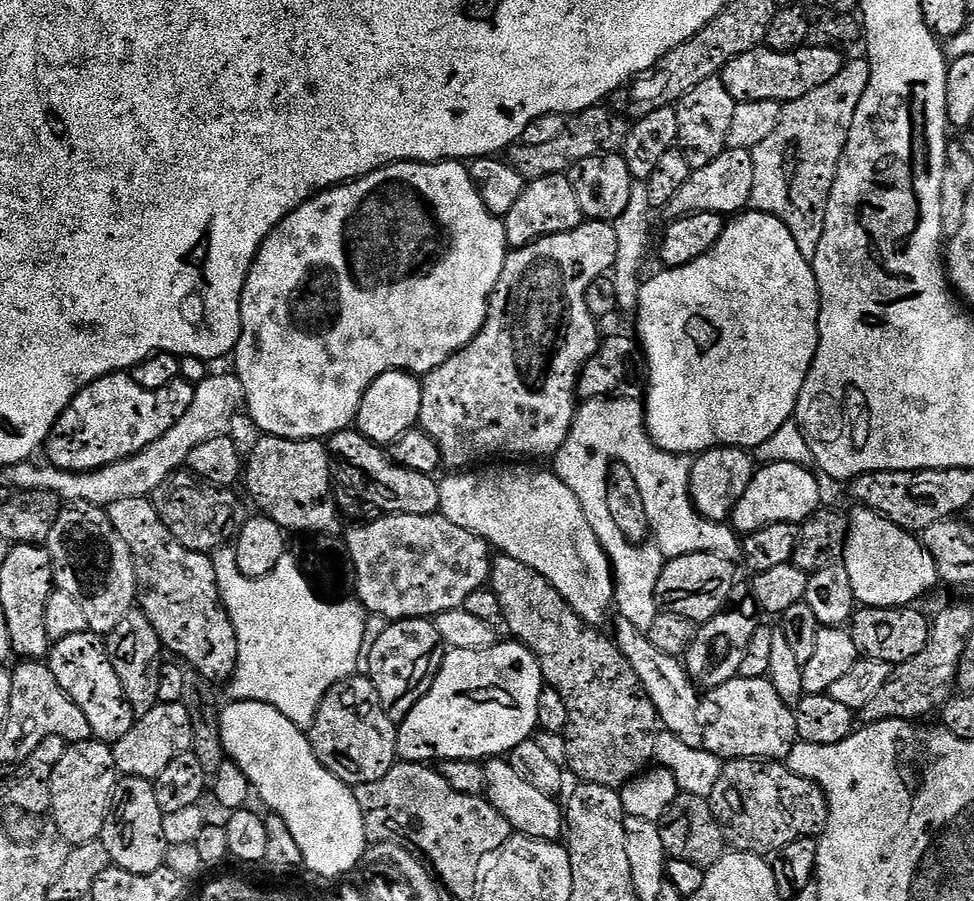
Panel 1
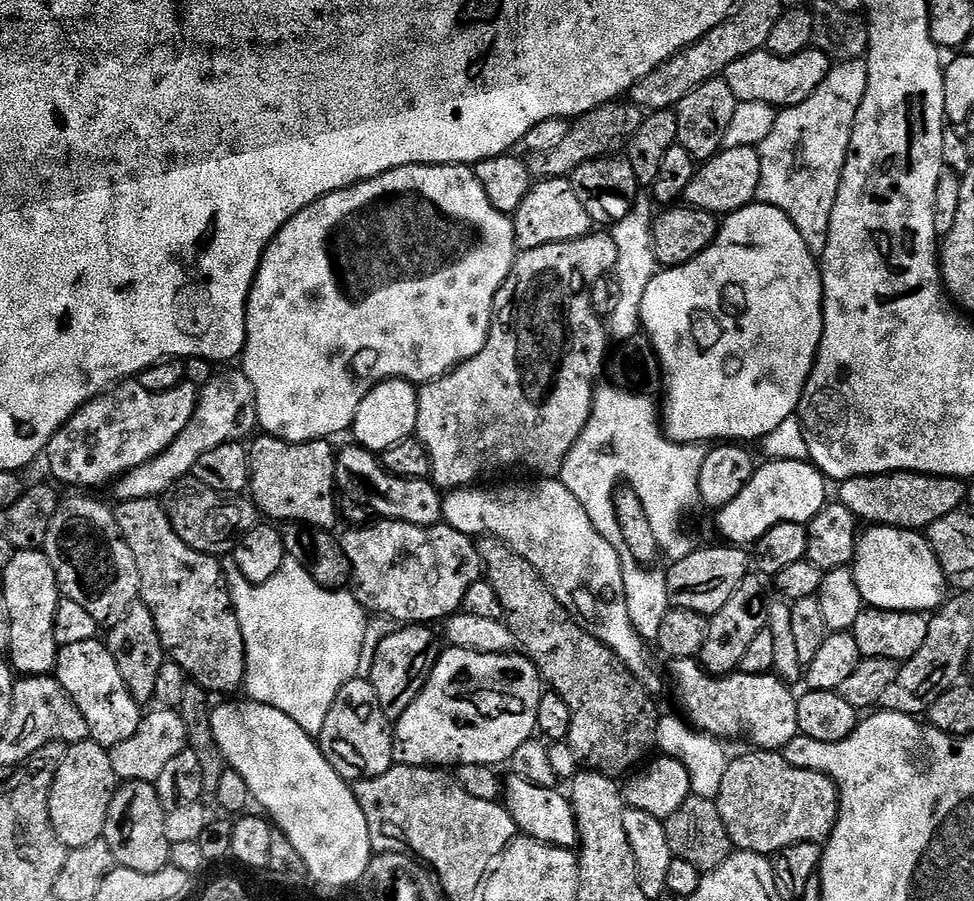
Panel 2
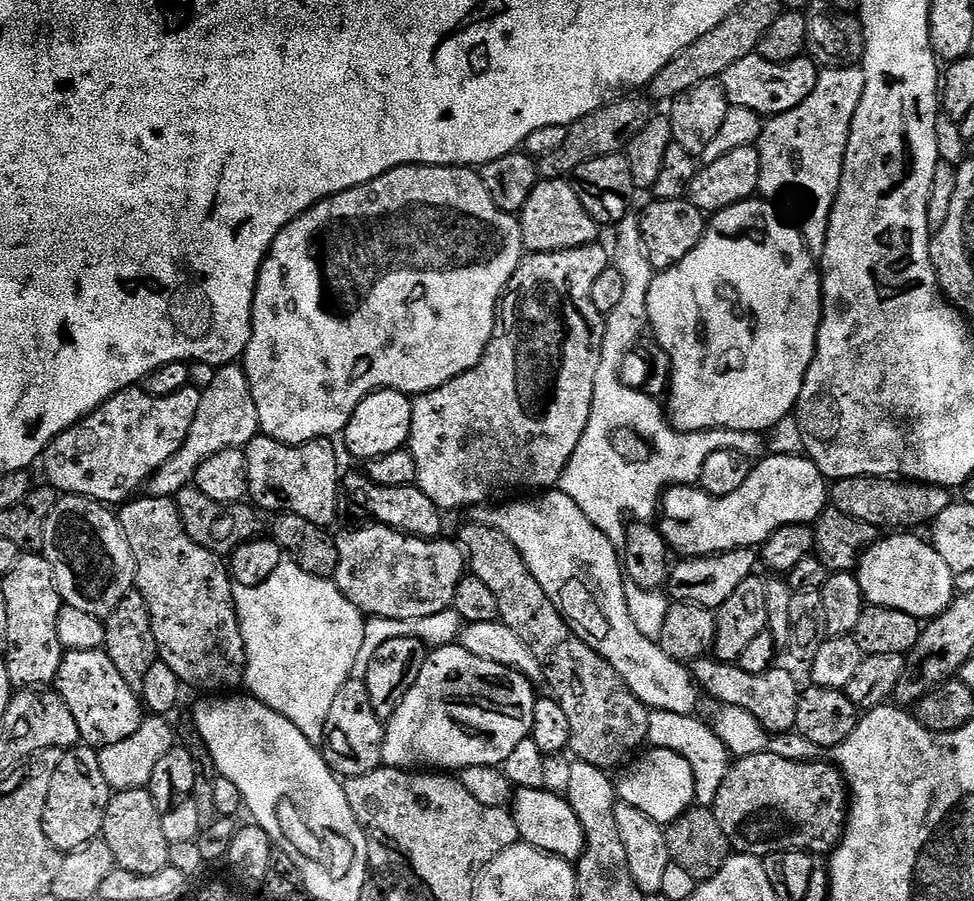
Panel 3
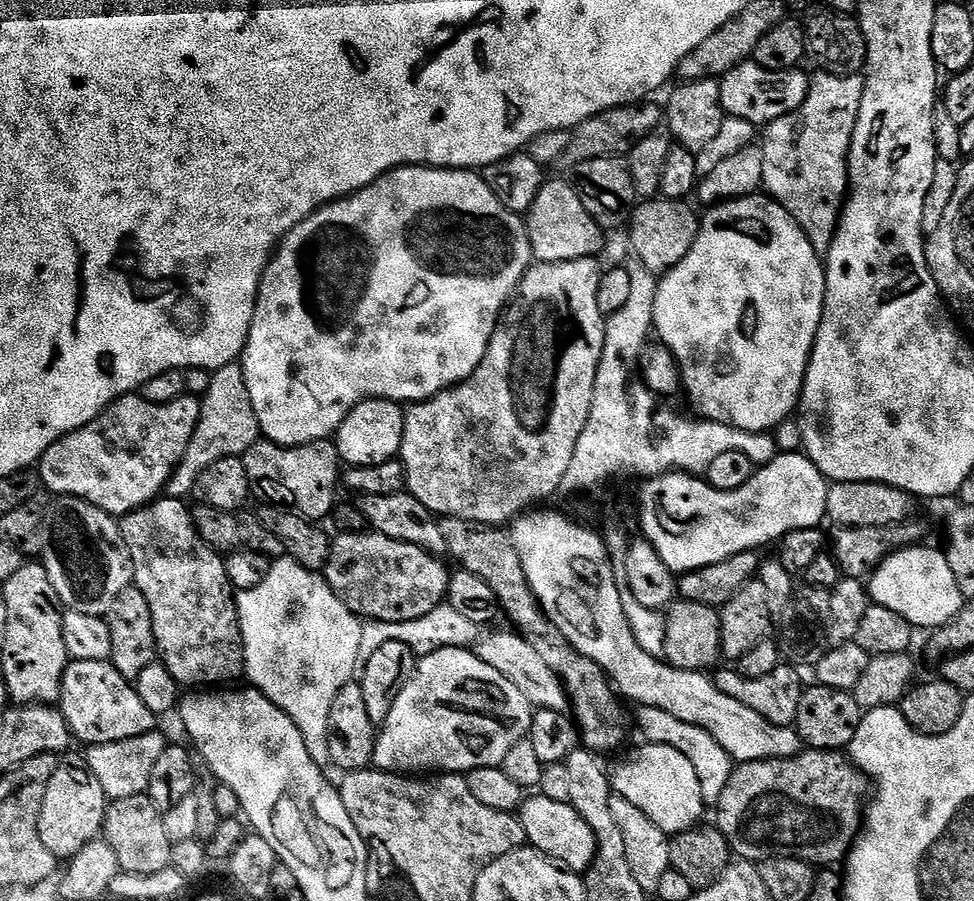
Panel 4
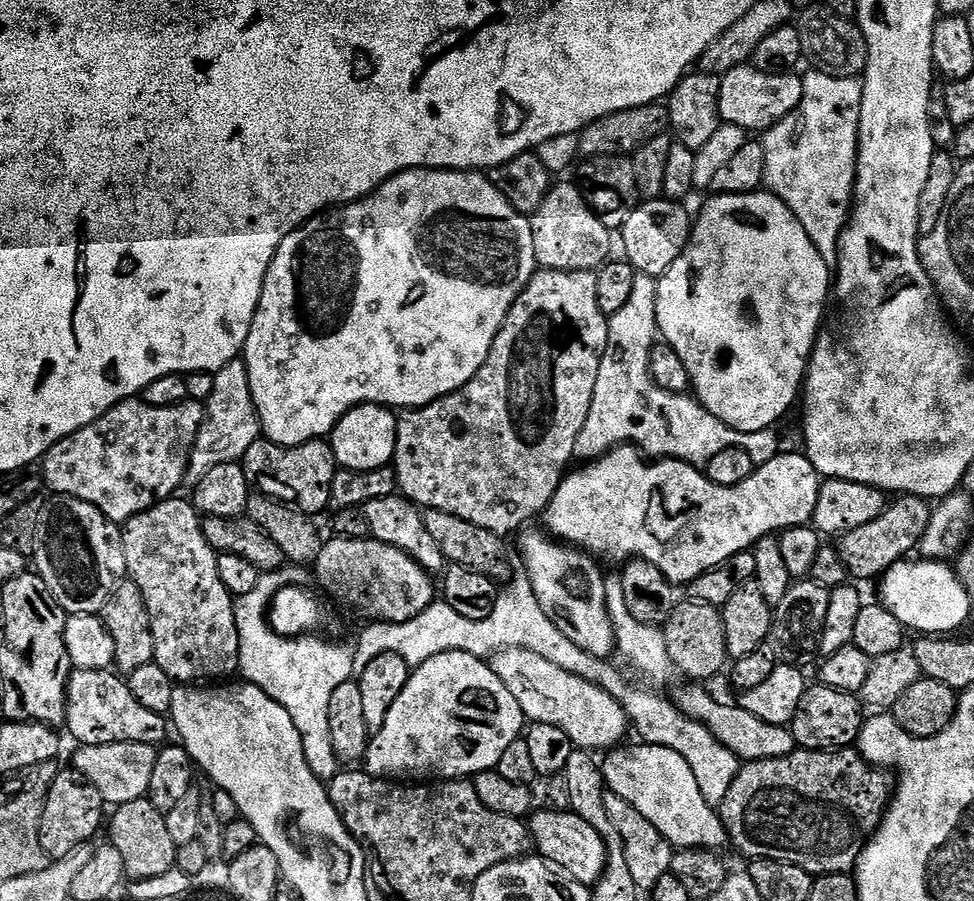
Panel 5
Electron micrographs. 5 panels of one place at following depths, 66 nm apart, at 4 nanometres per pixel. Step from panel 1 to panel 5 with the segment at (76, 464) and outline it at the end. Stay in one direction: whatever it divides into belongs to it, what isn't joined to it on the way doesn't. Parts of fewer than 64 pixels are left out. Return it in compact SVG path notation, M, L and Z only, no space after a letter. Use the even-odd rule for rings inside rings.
M143 398L124 400L109 412L102 414L90 426L82 426L74 434L62 438L46 453L42 461L42 475L49 493L78 498L90 502L108 520L124 525L136 514L150 510L164 500L171 500L181 491L184 475L198 438L198 430L204 425L206 408L197 400L183 400L178 406L150 406Z

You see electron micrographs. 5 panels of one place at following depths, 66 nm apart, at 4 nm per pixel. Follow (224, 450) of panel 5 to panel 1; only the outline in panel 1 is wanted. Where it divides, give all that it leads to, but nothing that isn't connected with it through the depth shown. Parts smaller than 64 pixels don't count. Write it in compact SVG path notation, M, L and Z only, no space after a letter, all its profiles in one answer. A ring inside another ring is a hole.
M231 371L228 372L222 373L221 376L209 374L204 381L196 385L190 410L186 410L186 414L182 414L182 418L178 418L178 422L174 422L174 426L170 426L170 430L166 430L166 434L162 434L158 442L150 442L146 450L93 472L67 472L47 462L14 464L6 472L11 487L22 492L50 490L58 494L64 502L101 506L118 502L118 498L151 497L152 493L158 490L158 486L166 482L166 478L170 478L187 465L190 450L195 450L210 438L225 435L229 431L228 427L235 422L236 415L245 411L248 403L246 390L240 377Z

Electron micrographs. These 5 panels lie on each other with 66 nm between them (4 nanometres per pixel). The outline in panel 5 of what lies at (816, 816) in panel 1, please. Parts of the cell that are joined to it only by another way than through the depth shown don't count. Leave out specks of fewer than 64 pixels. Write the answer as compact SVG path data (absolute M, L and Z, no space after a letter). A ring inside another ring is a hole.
M855 747L838 748L835 752L809 752L807 750L797 750L782 758L770 758L769 760L753 760L745 763L740 772L734 778L730 786L730 794L718 805L720 819L724 821L724 829L728 831L728 838L731 847L736 847L742 855L748 856L752 860L781 860L790 862L802 870L806 870L813 878L825 876L826 874L851 873L855 869L856 863L860 861L860 856L864 848L868 845L872 835L880 829L880 821L884 819L884 814L888 810L889 803L894 795L893 781L888 781L888 776L883 767L871 764L864 759Z

